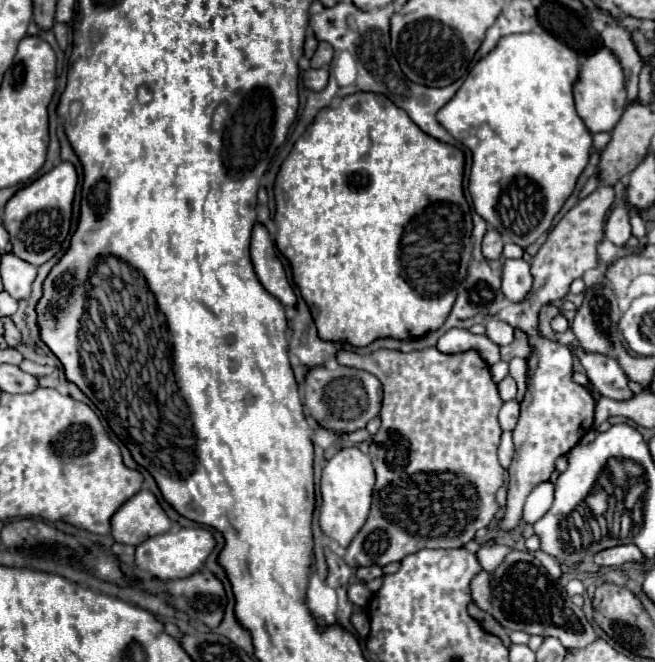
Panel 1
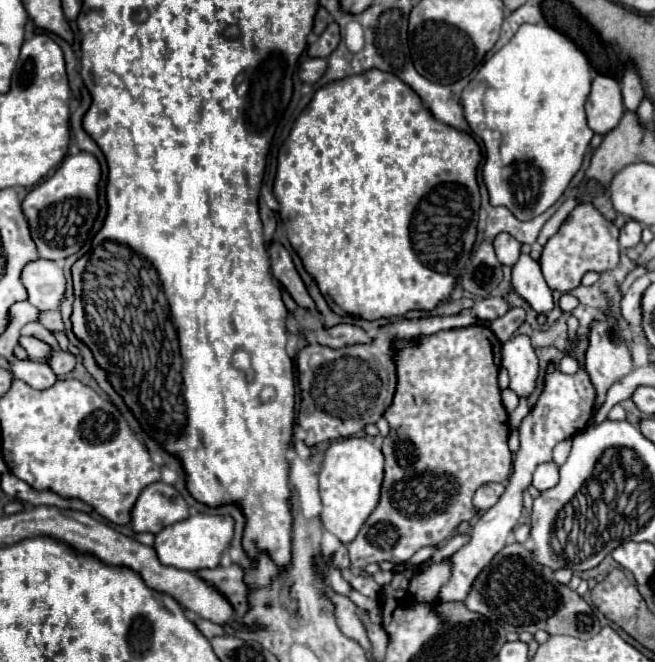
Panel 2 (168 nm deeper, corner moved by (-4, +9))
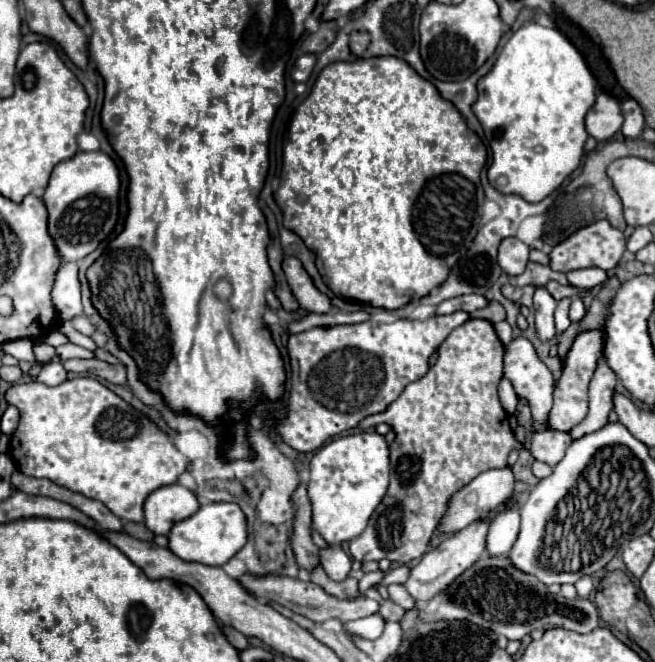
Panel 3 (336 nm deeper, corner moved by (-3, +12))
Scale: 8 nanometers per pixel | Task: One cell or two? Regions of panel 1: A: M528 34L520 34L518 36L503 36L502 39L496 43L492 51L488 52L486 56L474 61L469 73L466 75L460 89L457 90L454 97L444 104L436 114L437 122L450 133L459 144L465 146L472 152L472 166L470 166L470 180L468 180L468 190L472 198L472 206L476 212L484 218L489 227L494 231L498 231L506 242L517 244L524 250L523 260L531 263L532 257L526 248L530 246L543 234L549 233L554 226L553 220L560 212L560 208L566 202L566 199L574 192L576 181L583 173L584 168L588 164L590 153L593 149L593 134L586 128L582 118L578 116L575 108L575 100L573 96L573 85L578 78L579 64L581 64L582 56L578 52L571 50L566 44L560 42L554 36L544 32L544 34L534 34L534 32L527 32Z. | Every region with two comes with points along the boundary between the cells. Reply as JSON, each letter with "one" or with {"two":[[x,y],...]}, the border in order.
{"A":"one"}

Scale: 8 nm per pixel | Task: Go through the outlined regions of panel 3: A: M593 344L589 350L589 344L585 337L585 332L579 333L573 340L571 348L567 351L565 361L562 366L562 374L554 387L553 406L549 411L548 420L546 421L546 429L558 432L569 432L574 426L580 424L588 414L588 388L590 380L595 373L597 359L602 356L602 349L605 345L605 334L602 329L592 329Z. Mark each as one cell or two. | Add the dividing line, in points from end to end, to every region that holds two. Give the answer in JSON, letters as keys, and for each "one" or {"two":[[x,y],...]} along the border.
{"A":"one"}

